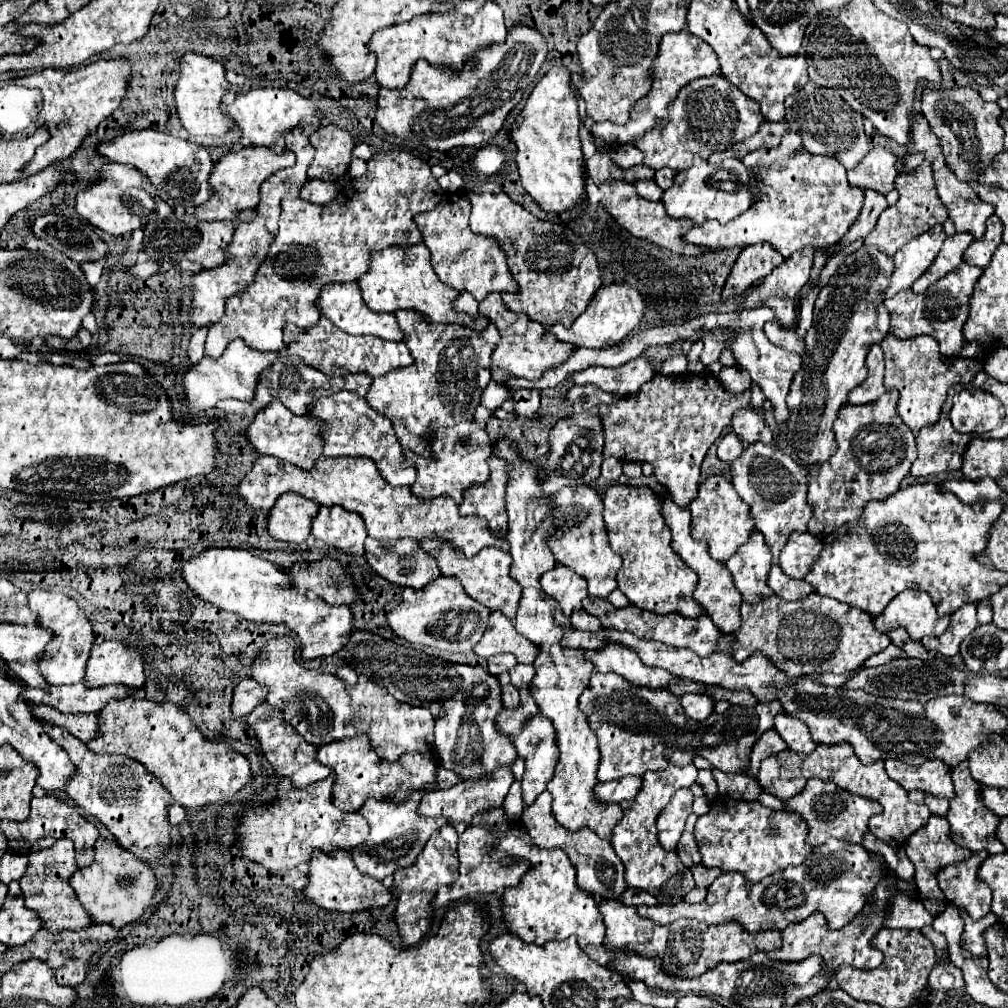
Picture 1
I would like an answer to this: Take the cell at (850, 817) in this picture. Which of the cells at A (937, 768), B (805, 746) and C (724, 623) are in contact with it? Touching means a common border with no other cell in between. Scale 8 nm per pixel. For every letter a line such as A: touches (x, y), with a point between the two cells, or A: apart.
A: apart
B: apart
C: apart

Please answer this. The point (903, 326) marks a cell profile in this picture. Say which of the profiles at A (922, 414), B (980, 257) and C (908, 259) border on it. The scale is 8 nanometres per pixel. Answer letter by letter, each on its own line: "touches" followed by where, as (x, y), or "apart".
A: touches (917, 336)
B: touches (973, 264)
C: touches (897, 292)

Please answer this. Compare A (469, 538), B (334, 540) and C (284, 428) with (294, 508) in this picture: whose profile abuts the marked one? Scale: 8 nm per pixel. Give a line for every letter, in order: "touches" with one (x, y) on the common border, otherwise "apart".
A: touches (296, 494)
B: touches (312, 519)
C: apart

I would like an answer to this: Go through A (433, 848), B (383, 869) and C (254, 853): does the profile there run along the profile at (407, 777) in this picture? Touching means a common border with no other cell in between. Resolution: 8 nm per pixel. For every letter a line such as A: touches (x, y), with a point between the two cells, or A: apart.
A: apart
B: touches (389, 798)
C: touches (332, 799)

